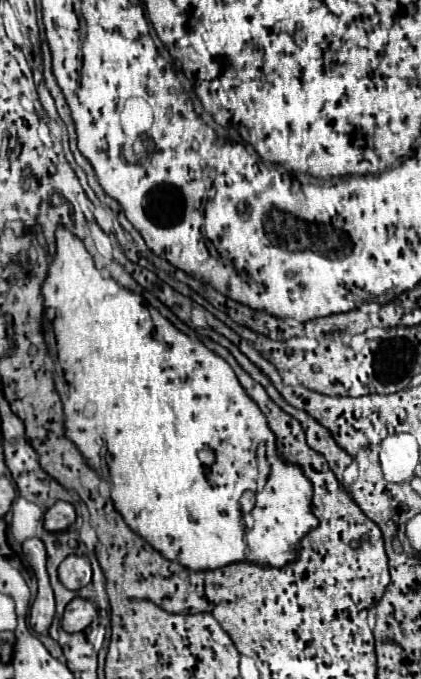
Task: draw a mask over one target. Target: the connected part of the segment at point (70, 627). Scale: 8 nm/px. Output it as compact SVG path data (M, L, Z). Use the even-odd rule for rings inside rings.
M75 597L67 607L65 607L65 615L61 621L61 627L67 633L77 633L83 631L85 627L89 627L89 623L93 621L93 617L97 615L97 609L93 607L91 601Z

